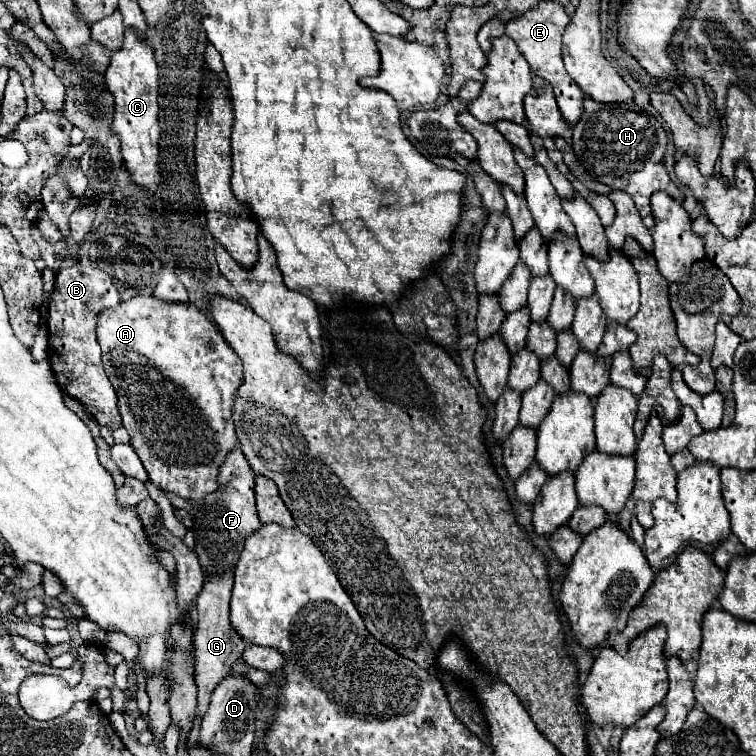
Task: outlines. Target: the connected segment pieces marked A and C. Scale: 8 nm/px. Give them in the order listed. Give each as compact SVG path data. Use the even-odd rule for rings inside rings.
M134 296L126 302L120 302L118 306L102 310L98 314L98 344L102 348L102 364L104 364L106 376L118 394L118 410L122 416L122 426L128 430L130 444L136 450L136 454L140 456L150 480L156 486L160 486L162 490L182 496L186 500L202 500L206 494L214 492L218 488L218 482L216 482L218 466L224 462L226 454L236 446L236 432L234 432L234 422L232 422L232 402L234 402L234 392L238 390L240 380L242 380L242 360L224 342L224 338L216 330L216 326L208 320L208 316L202 310L198 310L196 306L190 306L188 302L186 304L184 302L162 302L152 296ZM208 342L214 342L214 348L210 348Z
M134 28L124 32L124 44L120 50L112 52L108 70L104 74L108 90L114 94L114 122L112 130L120 136L122 142L122 158L126 168L130 170L136 184L156 190L160 182L158 168L158 64L154 60L154 50L146 38L140 38Z

